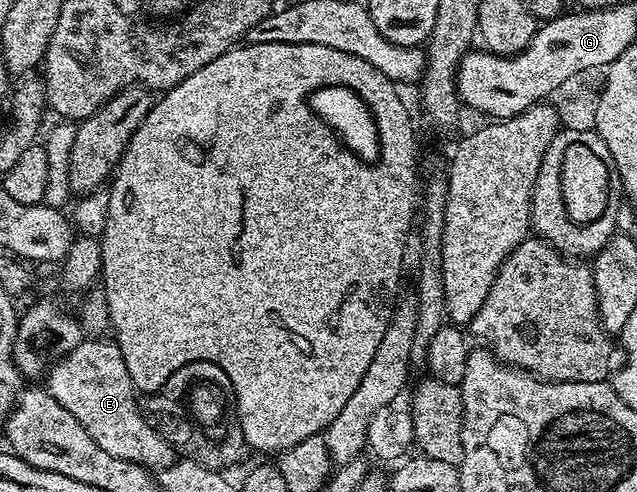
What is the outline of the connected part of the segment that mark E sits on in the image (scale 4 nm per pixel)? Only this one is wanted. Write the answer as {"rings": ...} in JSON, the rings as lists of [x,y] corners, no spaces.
{"rings":[[[87,337],[65,353],[67,355],[55,367],[53,364],[49,368],[48,390],[80,425],[84,425],[84,429],[88,429],[88,437],[92,437],[104,453],[139,463],[147,469],[161,469],[176,462],[172,444],[138,408],[140,395],[134,389],[132,377],[128,377],[128,365],[124,365],[117,343],[106,337]]]}

